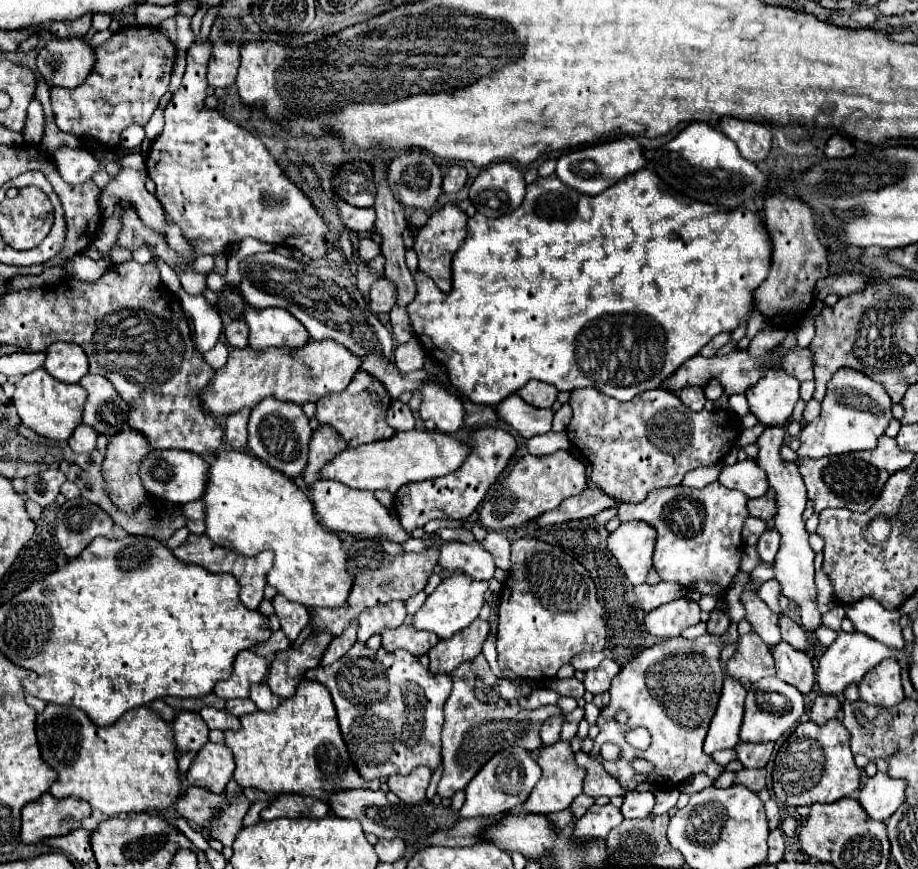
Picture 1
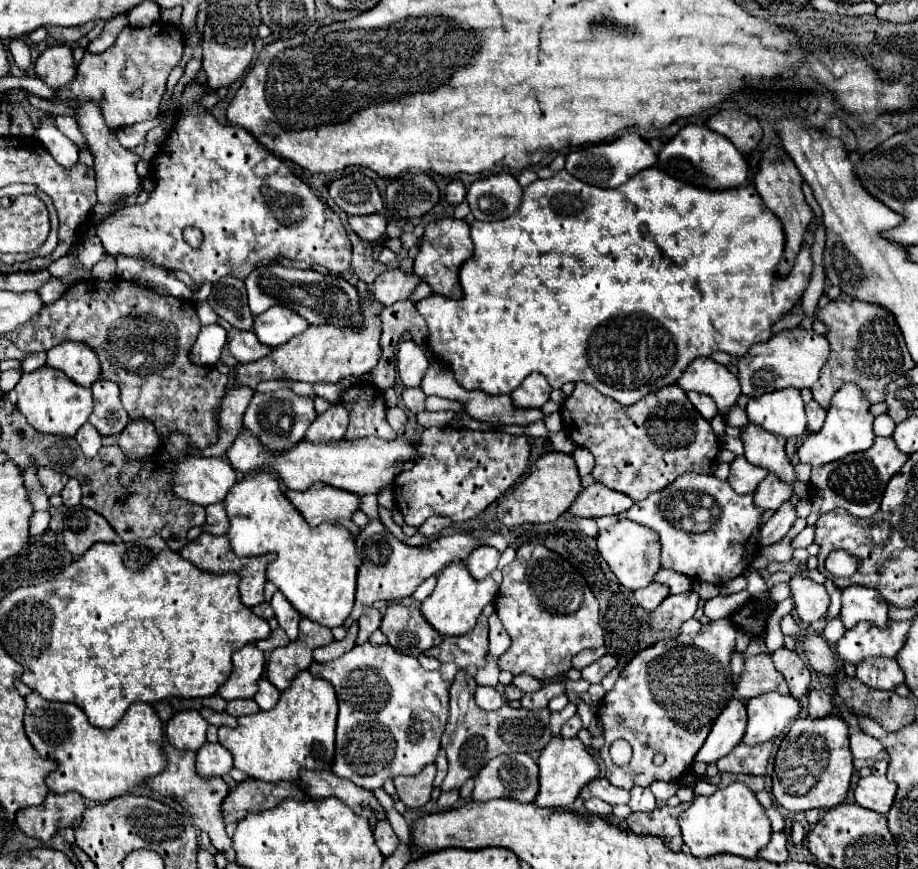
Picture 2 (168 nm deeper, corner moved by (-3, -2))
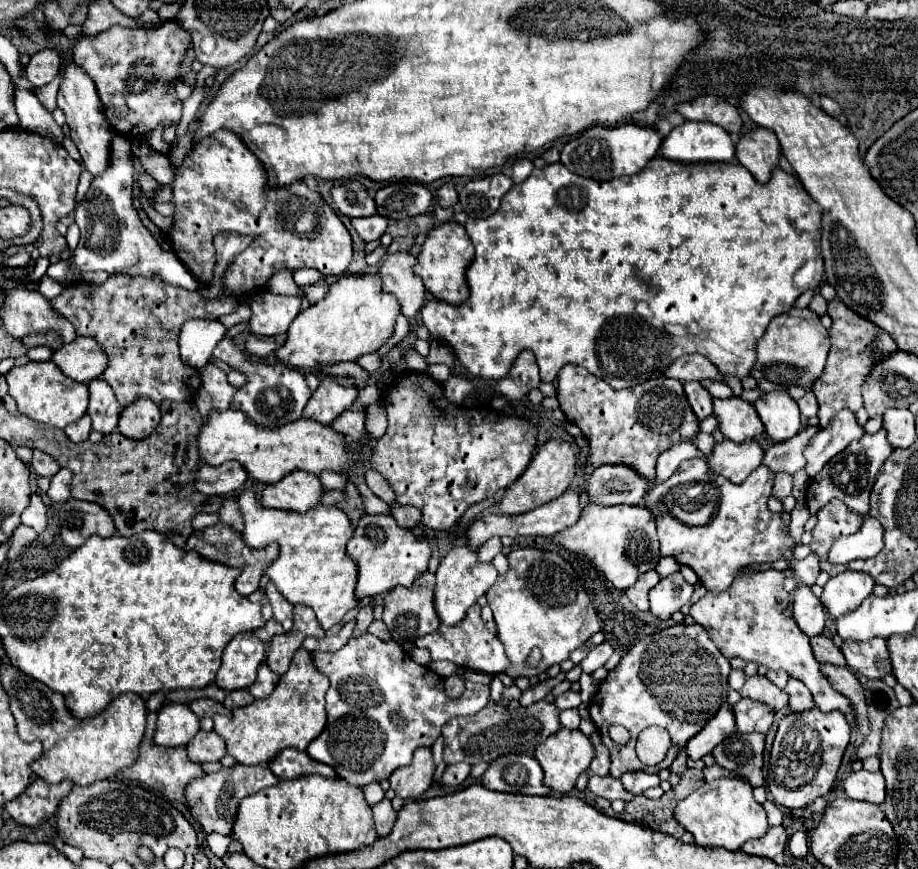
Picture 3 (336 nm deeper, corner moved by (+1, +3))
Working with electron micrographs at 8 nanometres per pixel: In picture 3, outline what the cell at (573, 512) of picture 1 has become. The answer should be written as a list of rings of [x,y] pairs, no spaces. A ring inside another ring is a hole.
[[[601,465],[591,473],[587,493],[601,505],[641,505],[647,481],[627,465]]]

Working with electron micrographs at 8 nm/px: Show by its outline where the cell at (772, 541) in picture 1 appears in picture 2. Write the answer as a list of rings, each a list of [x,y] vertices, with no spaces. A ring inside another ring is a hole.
[[[785,502],[785,504],[771,516],[771,520],[761,526],[761,532],[759,532],[759,544],[761,544],[761,548],[773,546],[773,544],[781,542],[781,540],[787,536],[789,528],[793,526],[795,518],[797,518],[797,516],[795,516],[795,508],[793,508],[789,502]]]

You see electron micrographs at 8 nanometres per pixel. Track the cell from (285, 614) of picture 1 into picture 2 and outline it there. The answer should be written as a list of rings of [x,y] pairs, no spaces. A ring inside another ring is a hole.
[[[275,592],[275,594],[273,594],[271,606],[273,606],[275,618],[279,620],[279,626],[287,632],[289,640],[295,640],[295,638],[297,638],[297,632],[299,632],[301,614],[287,602],[287,598],[285,598],[281,592]]]

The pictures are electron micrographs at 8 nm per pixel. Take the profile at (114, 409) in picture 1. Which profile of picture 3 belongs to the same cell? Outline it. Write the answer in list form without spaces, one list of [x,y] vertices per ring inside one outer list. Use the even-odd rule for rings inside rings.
[[[93,379],[89,383],[89,409],[87,415],[93,419],[93,429],[111,433],[117,429],[117,421],[123,407],[119,405],[111,385],[105,379]]]

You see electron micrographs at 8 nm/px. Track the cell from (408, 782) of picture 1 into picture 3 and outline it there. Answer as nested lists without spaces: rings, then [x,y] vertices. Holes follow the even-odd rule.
[[[423,747],[413,753],[411,765],[399,767],[395,769],[395,773],[391,773],[389,783],[395,795],[403,799],[417,799],[423,791],[429,789],[433,773],[435,773],[435,761],[431,755],[431,747]]]

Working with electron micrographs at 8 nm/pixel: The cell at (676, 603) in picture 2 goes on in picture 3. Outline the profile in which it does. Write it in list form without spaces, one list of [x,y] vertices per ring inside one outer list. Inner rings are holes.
[[[671,573],[663,577],[649,593],[651,613],[659,619],[669,619],[675,611],[679,611],[685,603],[689,603],[693,595],[693,587],[683,579],[683,575]]]

